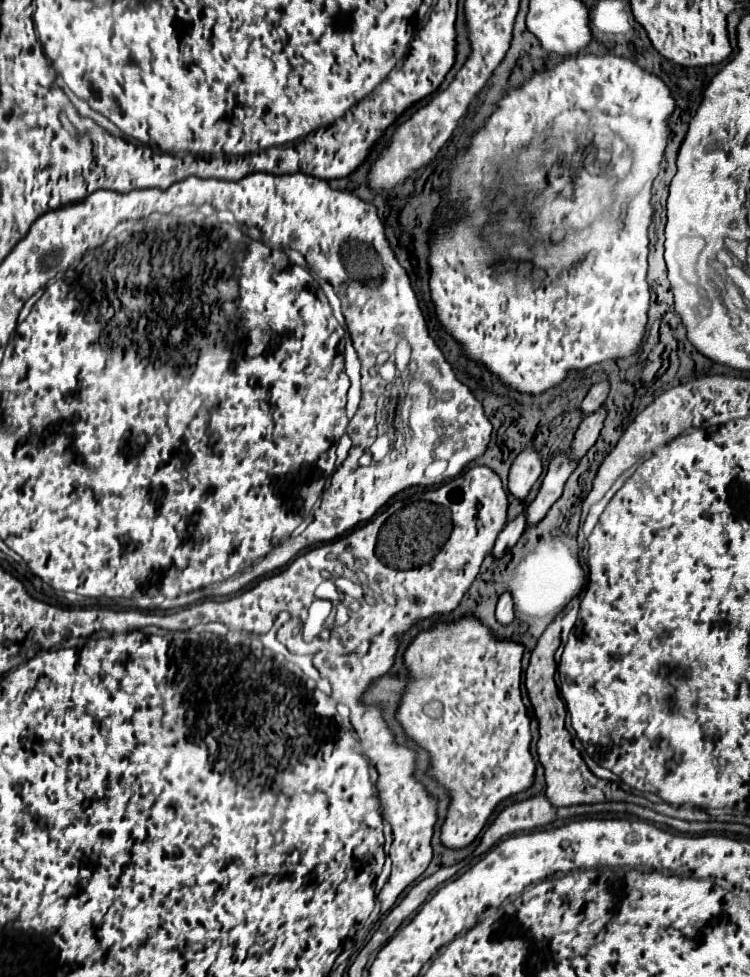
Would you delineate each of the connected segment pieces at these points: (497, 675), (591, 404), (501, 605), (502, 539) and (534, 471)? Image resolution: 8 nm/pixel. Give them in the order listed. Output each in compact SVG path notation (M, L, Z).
M462 618L462 620L452 622L452 624L438 624L436 630L432 630L432 632L418 634L418 638L410 644L410 648L404 654L404 662L406 662L408 670L410 670L412 682L408 684L408 688L404 692L404 698L402 698L402 704L400 704L400 710L398 710L398 720L406 728L406 734L432 754L432 770L430 770L430 774L432 774L432 778L442 782L448 788L450 796L452 796L452 802L448 806L448 818L446 818L446 822L442 826L442 838L440 838L448 848L464 848L464 846L468 846L480 834L480 830L484 828L484 824L490 818L490 814L494 812L494 808L504 798L512 796L516 790L524 790L526 786L530 786L532 780L534 780L534 762L532 762L532 756L530 756L530 750L528 750L530 748L530 738L532 738L530 736L530 718L526 714L526 706L524 706L522 696L520 696L520 660L522 660L522 652L524 652L524 648L520 644L498 642L490 634L490 630L480 624L480 620Z
M600 380L598 384L594 384L588 392L588 396L582 400L580 404L580 412L582 416L590 416L594 414L606 400L606 394L608 394L608 380Z
M504 592L498 600L498 606L496 606L496 620L504 626L508 626L512 620L514 620L514 610L512 610L512 596L508 592Z
M520 514L516 520L512 520L512 522L500 532L500 536L498 536L496 544L494 544L492 556L494 556L494 558L500 558L506 550L510 550L510 548L518 542L518 538L522 536L524 528L526 528L526 518L524 518L524 514Z
M526 448L510 468L508 492L514 498L524 500L540 474L542 474L542 462L538 452L534 452L534 448Z

